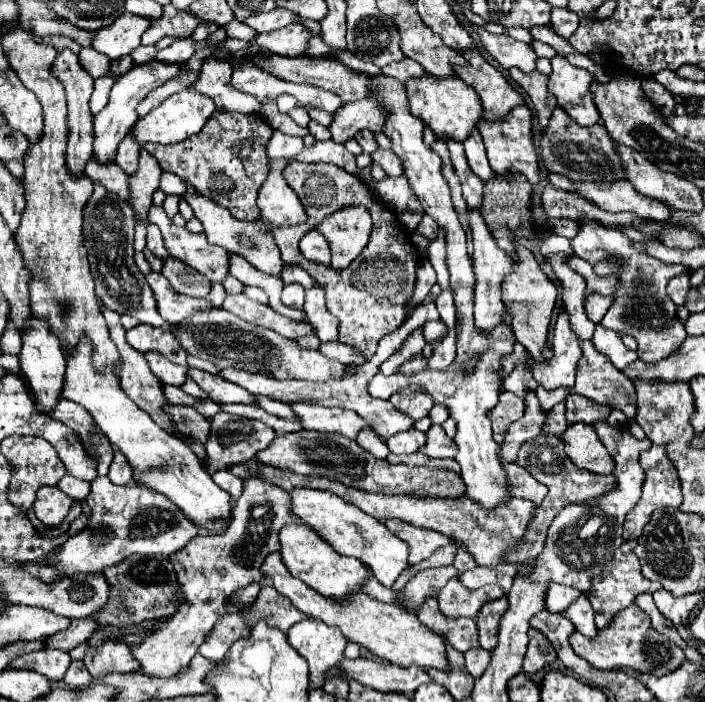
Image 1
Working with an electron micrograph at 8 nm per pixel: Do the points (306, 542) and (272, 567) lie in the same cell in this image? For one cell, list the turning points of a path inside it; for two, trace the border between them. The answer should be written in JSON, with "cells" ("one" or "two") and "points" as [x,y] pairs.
{"cells":"two","points":[[279,551],[284,565],[294,577],[301,579],[318,593],[326,597],[333,597],[339,602],[344,602]]}

